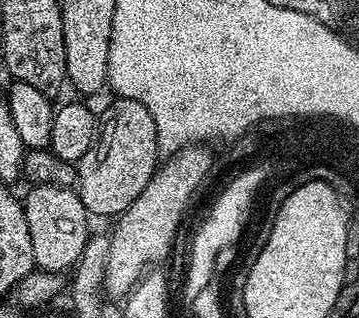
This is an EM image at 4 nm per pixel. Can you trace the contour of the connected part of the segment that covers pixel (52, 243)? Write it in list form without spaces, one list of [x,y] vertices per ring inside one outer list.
[[[31,185],[27,197],[22,198],[25,211],[25,223],[29,223],[29,239],[33,239],[33,259],[36,266],[44,273],[58,273],[60,275],[71,271],[82,255],[89,238],[87,208],[81,203],[78,192],[65,185]]]

